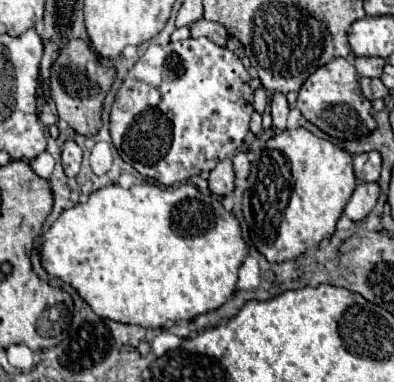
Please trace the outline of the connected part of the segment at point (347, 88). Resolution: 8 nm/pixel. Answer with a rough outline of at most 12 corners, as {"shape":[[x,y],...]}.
{"shape":[[335,58],[301,86],[297,108],[337,140],[377,130],[355,66]]}

